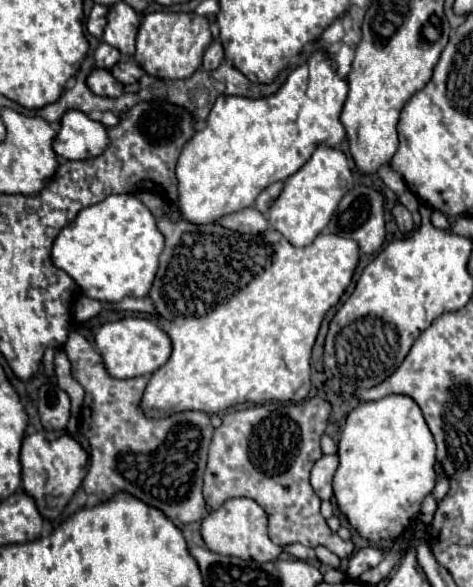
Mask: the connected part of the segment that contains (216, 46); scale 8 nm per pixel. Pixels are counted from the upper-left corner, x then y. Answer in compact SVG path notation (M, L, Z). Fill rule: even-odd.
M212 42L208 46L208 50L204 52L204 62L202 62L202 68L204 70L216 70L224 60L224 48L220 42Z

